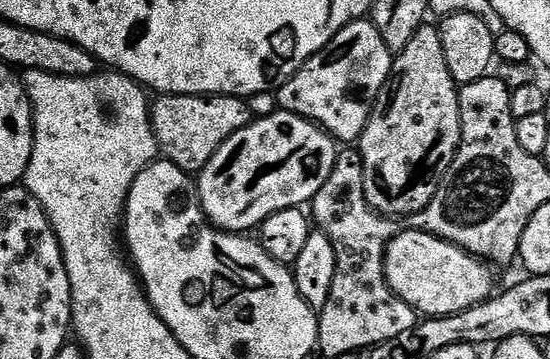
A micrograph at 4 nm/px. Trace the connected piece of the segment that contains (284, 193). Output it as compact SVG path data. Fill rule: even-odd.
M278 109L275 112L275 115L266 115L263 119L255 118L247 127L228 137L197 176L198 199L206 218L220 231L250 233L253 227L254 230L261 228L262 222L272 217L272 213L280 213L280 209L309 204L316 193L320 193L336 165L340 147L328 132L312 120L293 115L291 111Z

